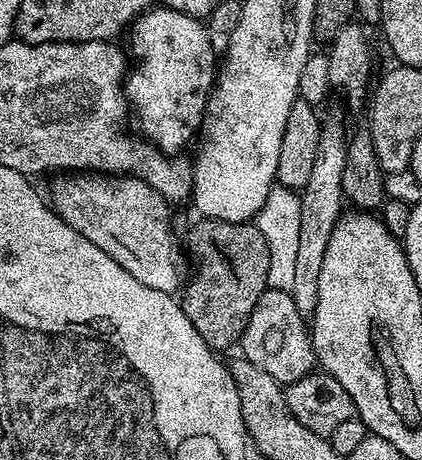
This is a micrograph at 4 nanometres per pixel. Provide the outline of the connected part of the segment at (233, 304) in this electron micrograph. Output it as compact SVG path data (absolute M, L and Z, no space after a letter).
M206 218L196 219L191 233L187 236L186 251L195 255L195 277L186 281L181 292L181 303L189 322L201 338L212 350L219 348L231 348L243 339L243 331L253 314L253 306L257 306L257 298L266 292L267 279L269 278L269 246L265 242L265 234L254 222L245 224L234 224L224 220L208 220Z

